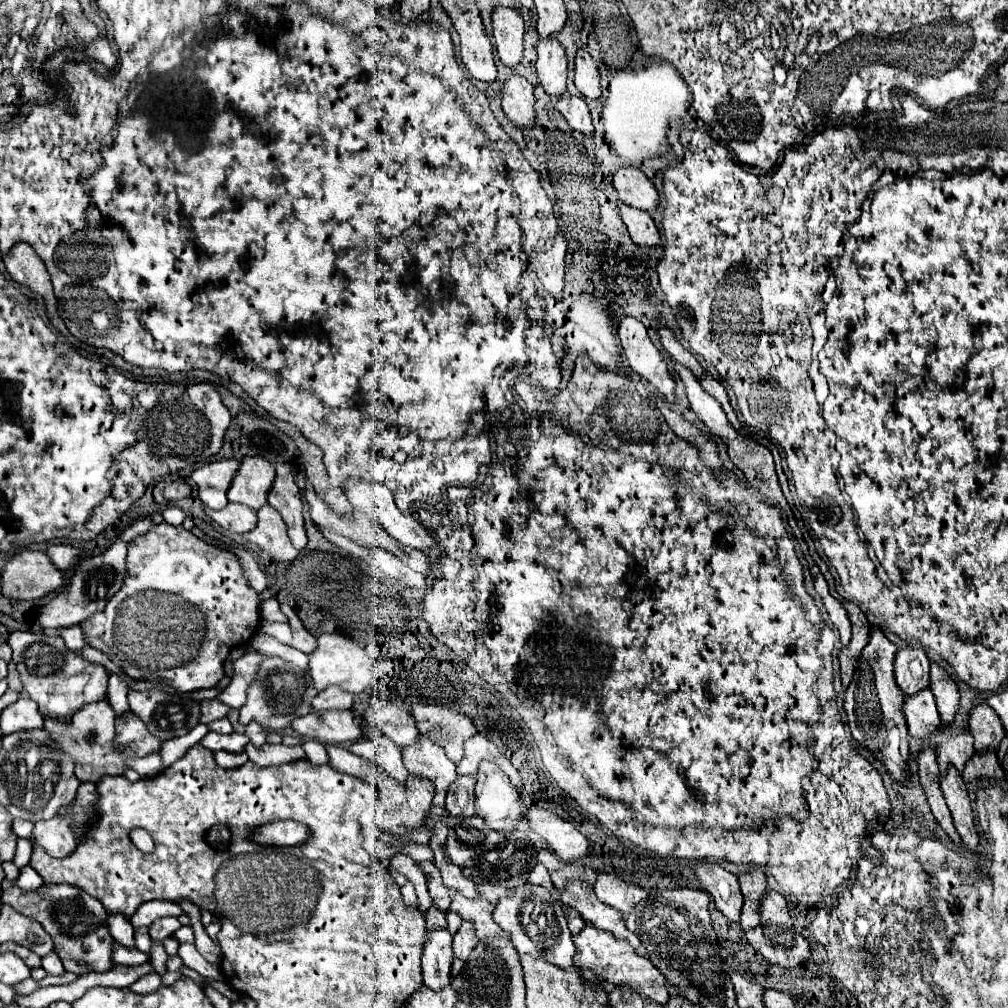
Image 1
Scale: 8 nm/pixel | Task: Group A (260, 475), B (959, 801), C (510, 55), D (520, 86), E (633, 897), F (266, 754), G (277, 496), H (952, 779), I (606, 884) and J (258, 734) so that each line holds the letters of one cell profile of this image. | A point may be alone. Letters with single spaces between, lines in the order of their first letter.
A
B H
C
D
E I
F
G
J

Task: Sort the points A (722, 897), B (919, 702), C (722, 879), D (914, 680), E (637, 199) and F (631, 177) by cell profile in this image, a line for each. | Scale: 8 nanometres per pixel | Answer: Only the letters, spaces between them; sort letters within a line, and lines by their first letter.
A C
B
D
E F

